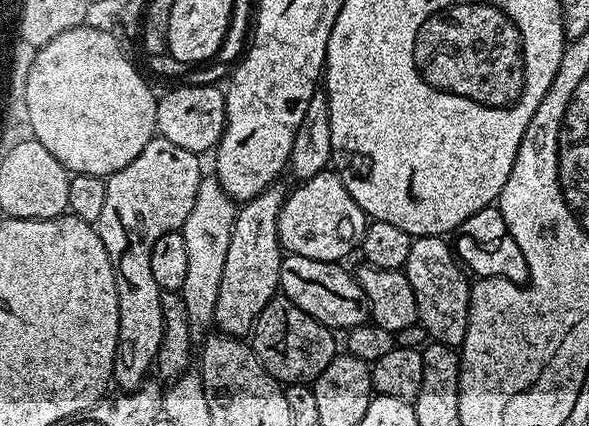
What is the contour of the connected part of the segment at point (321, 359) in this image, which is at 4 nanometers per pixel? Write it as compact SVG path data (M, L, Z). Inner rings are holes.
M276 296L261 308L249 335L251 351L280 384L311 384L329 368L337 347L331 327L323 326L309 312L301 312L288 298Z

